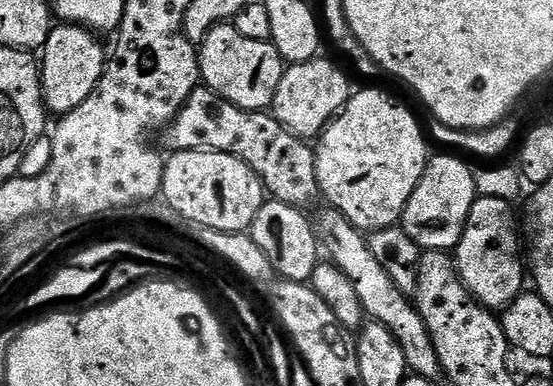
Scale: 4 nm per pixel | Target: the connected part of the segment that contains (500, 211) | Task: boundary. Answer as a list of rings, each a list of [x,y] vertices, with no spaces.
[[[477,196],[474,207],[470,207],[470,219],[466,219],[462,239],[454,250],[456,269],[460,272],[462,283],[484,308],[493,311],[507,309],[508,304],[526,289],[526,261],[520,258],[520,229],[516,226],[516,213],[512,208],[513,202]]]

